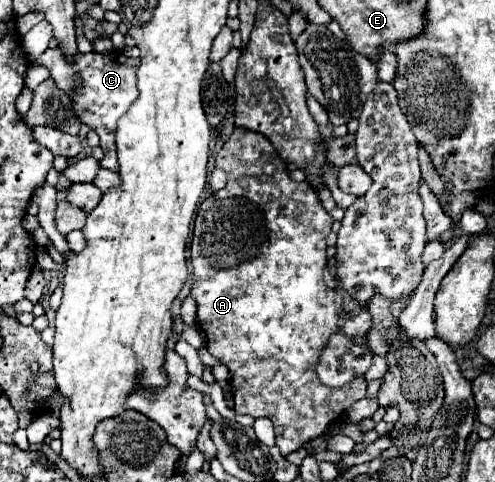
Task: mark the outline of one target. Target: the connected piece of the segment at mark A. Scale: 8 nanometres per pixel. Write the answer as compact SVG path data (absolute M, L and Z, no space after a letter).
M236 127L230 139L214 155L214 167L226 171L228 183L200 203L190 247L190 297L194 297L198 305L198 325L208 337L208 351L230 369L234 411L238 415L268 417L274 423L276 445L286 457L300 445L326 433L328 423L340 419L352 403L366 397L364 377L350 381L350 385L344 385L342 389L330 389L318 381L314 365L318 363L328 335L338 329L358 341L358 345L366 345L364 335L370 329L370 313L366 307L360 309L346 293L324 285L322 273L328 265L326 237L330 235L334 219L322 209L318 193L314 193L306 181L296 183L288 177L284 161L262 133Z

